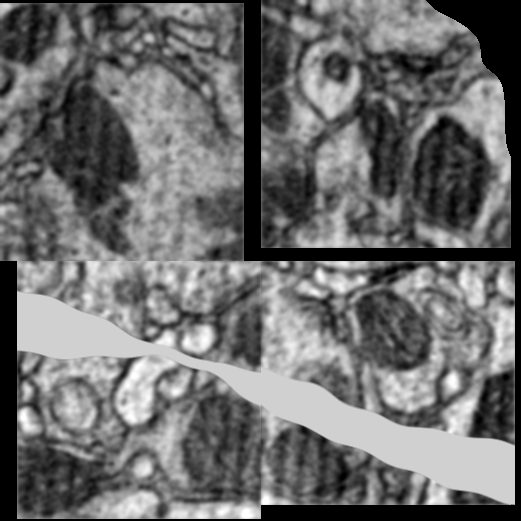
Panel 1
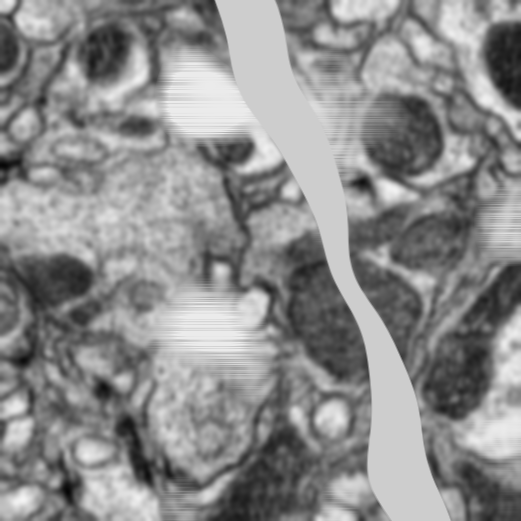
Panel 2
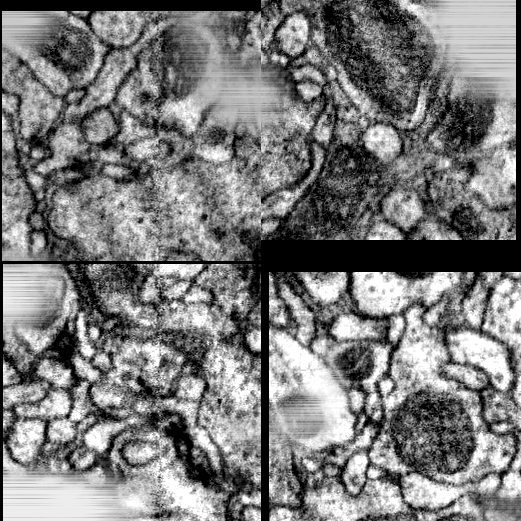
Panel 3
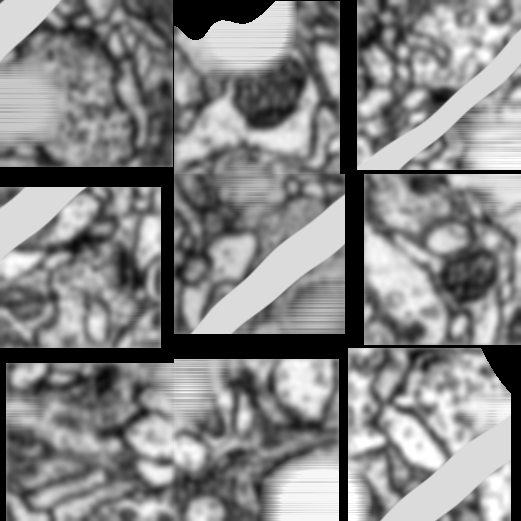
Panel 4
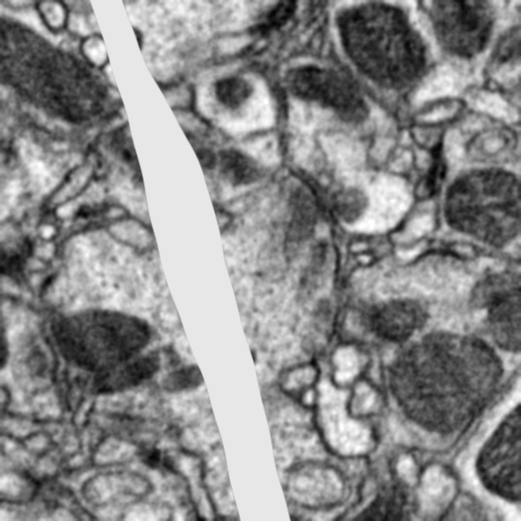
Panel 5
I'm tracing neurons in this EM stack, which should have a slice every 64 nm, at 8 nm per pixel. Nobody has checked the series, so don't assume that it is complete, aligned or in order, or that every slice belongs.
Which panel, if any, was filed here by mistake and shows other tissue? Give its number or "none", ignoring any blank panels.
none

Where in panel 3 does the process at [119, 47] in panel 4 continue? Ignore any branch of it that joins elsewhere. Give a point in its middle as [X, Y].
[307, 91]

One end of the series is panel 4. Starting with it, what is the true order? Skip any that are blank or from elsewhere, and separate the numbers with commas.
4, 3, 2, 5, 1

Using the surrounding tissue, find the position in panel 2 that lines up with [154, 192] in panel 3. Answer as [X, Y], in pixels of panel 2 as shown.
[84, 188]

